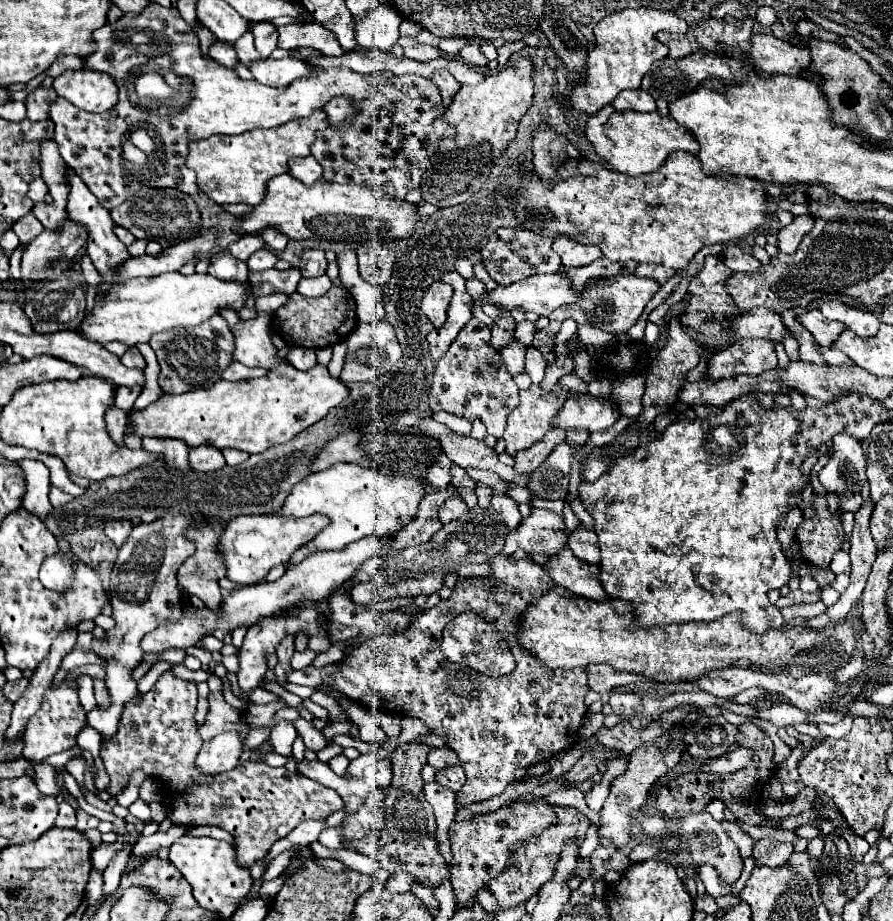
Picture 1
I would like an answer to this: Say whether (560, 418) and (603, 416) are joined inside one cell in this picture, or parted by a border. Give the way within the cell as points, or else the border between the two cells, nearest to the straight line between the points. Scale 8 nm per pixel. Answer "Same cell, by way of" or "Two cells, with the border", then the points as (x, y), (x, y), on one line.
Same cell, by way of (582, 420)

